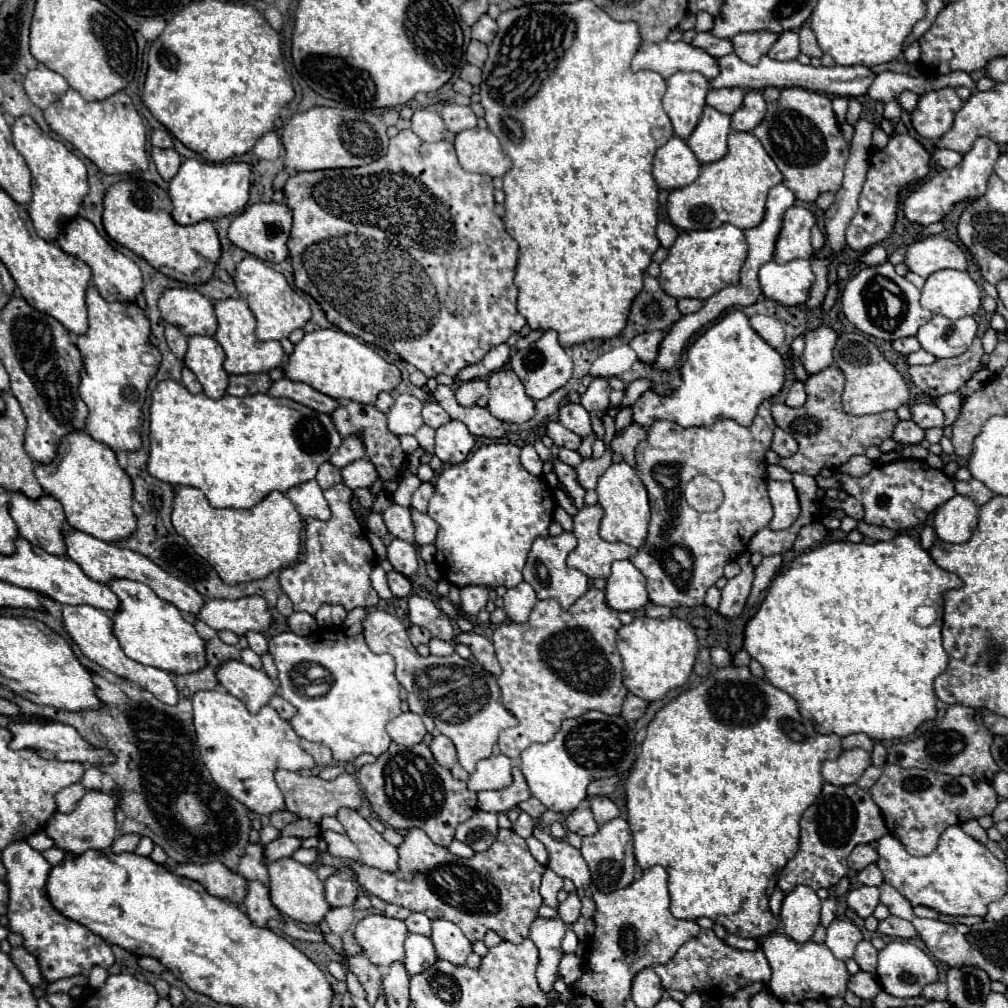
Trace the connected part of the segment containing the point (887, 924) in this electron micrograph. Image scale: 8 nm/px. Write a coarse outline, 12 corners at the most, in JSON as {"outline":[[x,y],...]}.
{"outline":[[895,915],[879,921],[879,933],[913,939],[915,927]]}

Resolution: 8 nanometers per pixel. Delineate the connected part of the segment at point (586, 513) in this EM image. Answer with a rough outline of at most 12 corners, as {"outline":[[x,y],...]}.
{"outline":[[583,507],[573,517],[577,547],[567,563],[591,579],[607,579],[611,563],[631,547],[599,537],[603,509]]}

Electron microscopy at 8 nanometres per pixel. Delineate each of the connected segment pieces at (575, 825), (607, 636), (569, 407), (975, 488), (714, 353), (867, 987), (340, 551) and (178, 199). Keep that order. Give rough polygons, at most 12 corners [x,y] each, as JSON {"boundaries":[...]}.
{"boundaries":[[[587,807],[571,811],[565,825],[581,837],[595,835],[599,825]],[[591,587],[493,645],[517,761],[565,719],[621,713],[621,621]],[[579,403],[559,409],[559,423],[573,433],[587,437],[589,413]],[[955,481],[959,495],[969,495],[979,507],[985,505],[993,491],[981,481]],[[731,309],[687,349],[681,385],[633,421],[749,425],[783,357]],[[859,971],[849,989],[859,999],[875,999],[881,983],[873,973]],[[343,483],[281,571],[295,611],[373,607],[375,551]],[[185,159],[169,183],[173,219],[195,225],[239,213],[247,163]]]}

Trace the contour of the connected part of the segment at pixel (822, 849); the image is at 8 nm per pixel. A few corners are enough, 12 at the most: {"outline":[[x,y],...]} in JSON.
{"outline":[[825,783],[801,819],[783,893],[833,887],[887,833],[859,785]]}

